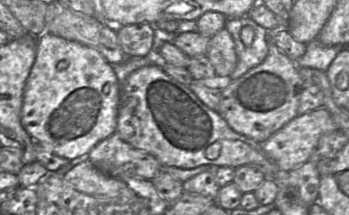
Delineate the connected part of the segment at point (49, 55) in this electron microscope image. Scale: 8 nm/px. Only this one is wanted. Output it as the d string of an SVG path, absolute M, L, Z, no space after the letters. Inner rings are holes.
M44 32L37 38L37 52L26 81L21 124L37 144L75 165L91 149L116 133L121 87L113 66L91 47Z

